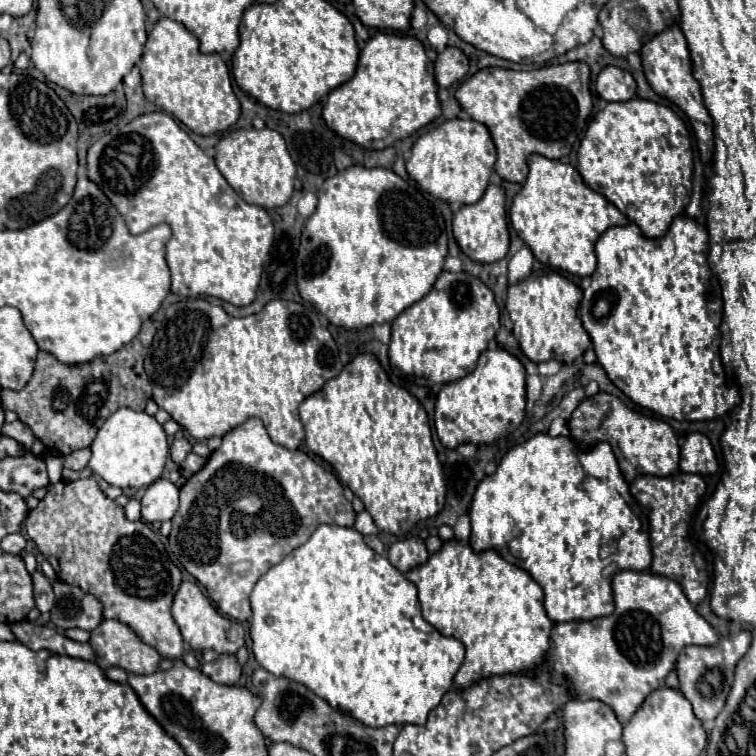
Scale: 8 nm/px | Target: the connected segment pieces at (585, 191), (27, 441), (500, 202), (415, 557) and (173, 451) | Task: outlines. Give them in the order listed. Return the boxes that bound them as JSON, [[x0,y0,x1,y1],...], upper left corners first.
[[510,155,628,277],[2,421,34,449],[452,185,510,263],[388,537,428,573],[170,439,192,463]]

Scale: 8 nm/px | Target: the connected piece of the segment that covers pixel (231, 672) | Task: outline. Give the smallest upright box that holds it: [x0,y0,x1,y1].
[200,655,240,685]

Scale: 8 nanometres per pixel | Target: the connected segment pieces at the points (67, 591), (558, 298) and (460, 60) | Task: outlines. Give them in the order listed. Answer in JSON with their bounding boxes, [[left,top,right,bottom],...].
[[50,581,102,631],[506,271,592,365],[434,47,468,89]]

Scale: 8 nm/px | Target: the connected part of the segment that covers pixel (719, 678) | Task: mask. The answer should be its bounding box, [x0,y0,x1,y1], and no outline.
[676,631,750,723]

